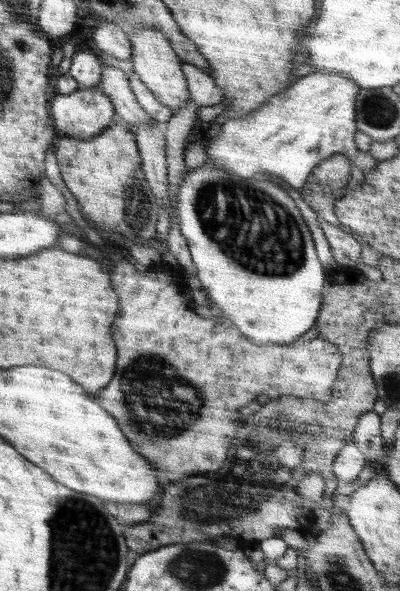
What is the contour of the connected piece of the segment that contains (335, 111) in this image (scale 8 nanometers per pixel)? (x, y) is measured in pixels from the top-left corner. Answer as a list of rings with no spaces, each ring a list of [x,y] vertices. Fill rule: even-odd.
[[[331,72],[307,74],[297,84],[293,84],[287,92],[281,92],[266,100],[266,103],[257,111],[241,119],[225,121],[219,135],[206,144],[209,162],[205,165],[215,165],[217,168],[228,170],[243,178],[251,178],[255,172],[273,172],[299,192],[306,180],[312,178],[313,168],[334,154],[346,155],[351,163],[365,173],[373,171],[379,161],[369,153],[361,152],[354,141],[354,134],[358,131],[355,120],[355,101],[359,89],[354,80],[345,78],[343,74],[331,74]]]

